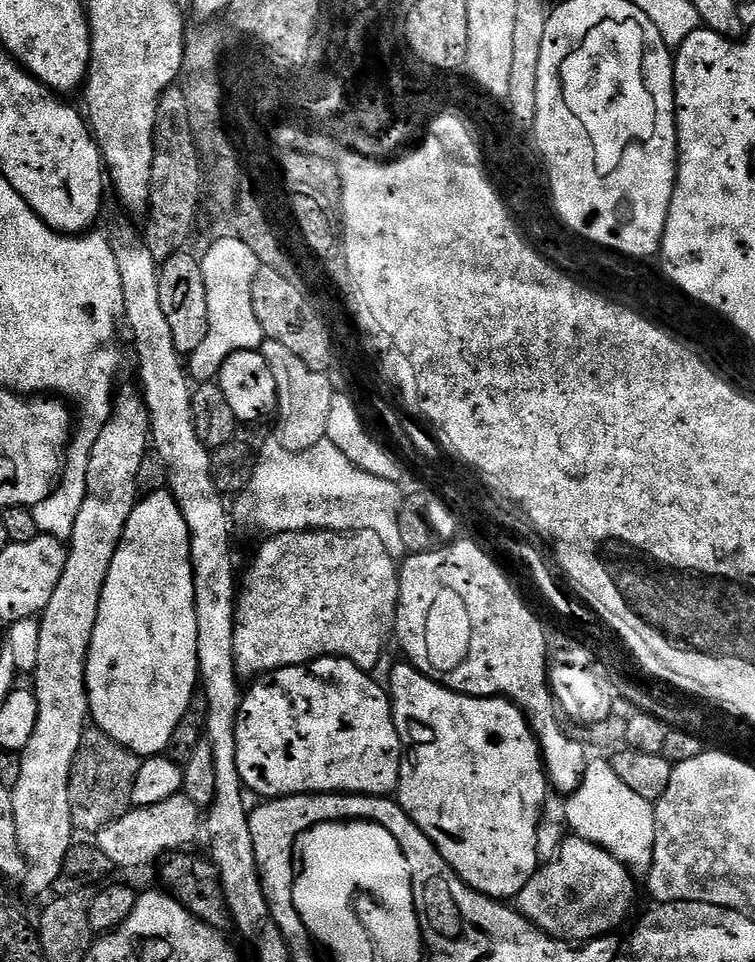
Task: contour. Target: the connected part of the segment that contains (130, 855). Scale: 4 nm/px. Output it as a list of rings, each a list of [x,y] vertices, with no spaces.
[[[181,794],[166,798],[166,802],[158,802],[154,806],[133,807],[122,818],[110,822],[110,826],[95,833],[94,844],[117,869],[140,868],[151,860],[159,861],[165,854],[187,849],[188,843],[199,832],[201,835],[202,810],[197,804],[190,802],[190,798]]]

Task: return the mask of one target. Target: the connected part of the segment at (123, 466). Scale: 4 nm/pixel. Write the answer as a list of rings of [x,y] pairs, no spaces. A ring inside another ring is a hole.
[[[135,387],[133,388],[115,393],[114,403],[110,408],[111,416],[106,426],[102,426],[98,434],[98,442],[94,442],[94,450],[90,454],[90,466],[86,474],[86,498],[82,498],[82,510],[78,510],[78,518],[74,518],[72,539],[66,544],[68,550],[66,566],[62,570],[62,578],[58,578],[58,586],[54,586],[54,594],[50,594],[50,602],[39,617],[38,662],[34,673],[38,722],[34,722],[34,738],[30,738],[30,742],[24,747],[20,756],[22,778],[18,778],[18,786],[12,789],[18,846],[24,861],[28,863],[28,870],[22,884],[32,892],[46,890],[48,892],[53,887],[63,870],[67,852],[74,845],[68,783],[72,763],[78,754],[78,746],[90,724],[88,687],[86,686],[88,647],[90,638],[94,634],[94,622],[98,622],[98,602],[102,598],[102,586],[106,582],[106,574],[110,574],[110,562],[114,562],[114,550],[118,550],[118,542],[126,530],[126,522],[138,499],[136,484],[138,470],[141,469],[145,453],[150,448],[148,407],[144,404],[143,395]]]

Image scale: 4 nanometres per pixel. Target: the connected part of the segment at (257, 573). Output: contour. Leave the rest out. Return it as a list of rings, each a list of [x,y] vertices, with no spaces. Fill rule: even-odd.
[[[374,530],[357,532],[282,532],[272,534],[256,552],[248,573],[243,573],[236,601],[234,662],[236,675],[256,678],[324,656],[337,656],[371,670],[389,647],[396,626],[396,607],[400,593],[397,557],[386,550],[386,542]]]

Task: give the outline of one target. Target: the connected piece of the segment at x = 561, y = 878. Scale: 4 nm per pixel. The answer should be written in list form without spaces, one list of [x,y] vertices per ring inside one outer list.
[[[572,834],[565,839],[556,858],[537,868],[530,882],[526,882],[518,897],[518,911],[556,940],[593,940],[615,933],[616,927],[627,918],[636,896],[632,880],[635,880],[633,873],[614,854]]]

